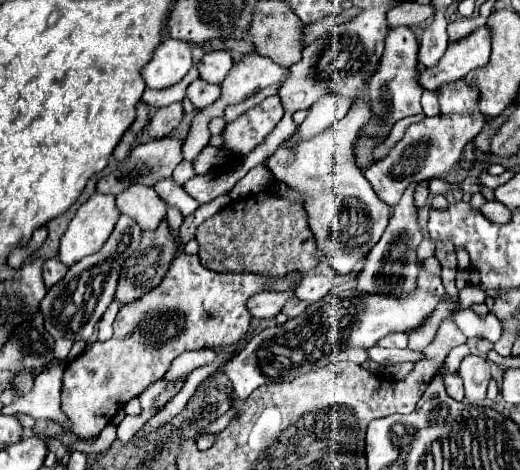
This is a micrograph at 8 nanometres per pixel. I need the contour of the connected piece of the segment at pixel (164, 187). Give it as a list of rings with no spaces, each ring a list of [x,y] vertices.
[[[171,176],[169,178],[161,178],[159,182],[155,182],[155,192],[159,194],[159,198],[163,198],[163,202],[167,202],[167,206],[175,206],[181,210],[183,216],[189,216],[197,210],[197,200],[193,200],[179,182],[175,182]]]

